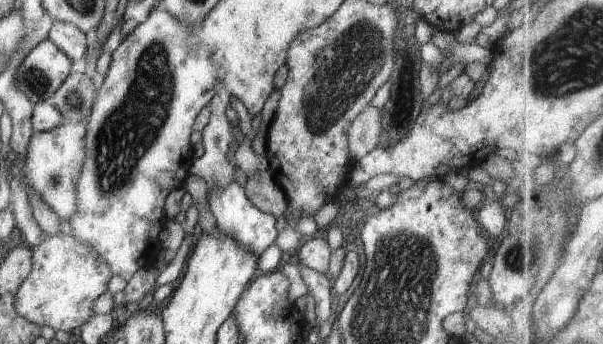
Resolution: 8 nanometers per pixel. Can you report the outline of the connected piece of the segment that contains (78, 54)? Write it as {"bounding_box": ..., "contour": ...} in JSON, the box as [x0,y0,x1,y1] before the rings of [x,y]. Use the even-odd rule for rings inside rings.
{"bounding_box":[47,21,89,62],"contour":[[[54,21],[47,40],[54,43],[72,62],[84,59],[89,52],[85,34],[71,24]]]}

